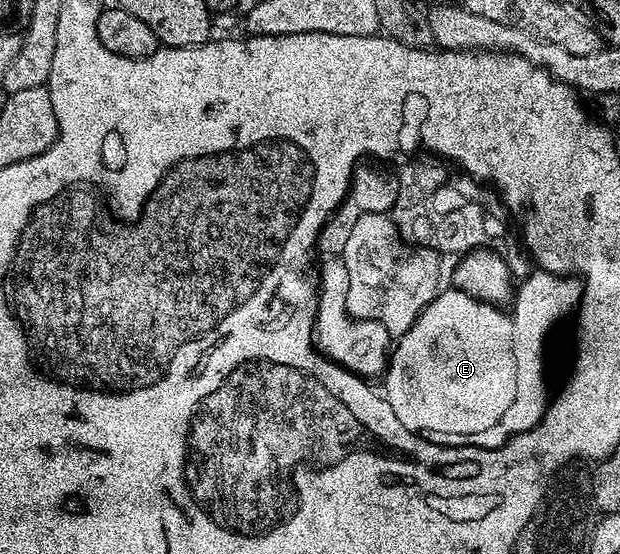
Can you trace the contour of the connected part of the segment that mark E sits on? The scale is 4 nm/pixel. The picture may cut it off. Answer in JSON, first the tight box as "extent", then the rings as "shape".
{"extent":[384,291,516,438],"shape":[[[458,291],[451,292],[447,296],[442,296],[442,300],[438,300],[438,304],[434,304],[434,308],[430,308],[430,312],[426,312],[426,316],[418,318],[418,328],[410,328],[408,331],[396,340],[393,345],[392,351],[388,357],[388,367],[384,373],[384,381],[386,380],[386,389],[384,389],[384,395],[388,403],[392,406],[392,414],[396,414],[396,418],[400,418],[400,426],[404,426],[410,432],[415,434],[433,434],[438,438],[446,438],[442,436],[478,436],[481,432],[486,432],[490,428],[490,360],[494,360],[494,400],[498,404],[503,404],[503,406],[509,405],[511,394],[516,388],[516,362],[514,361],[514,326],[509,315],[506,316],[499,307],[493,304],[482,303],[481,300],[476,300],[469,296],[466,292]]]}

